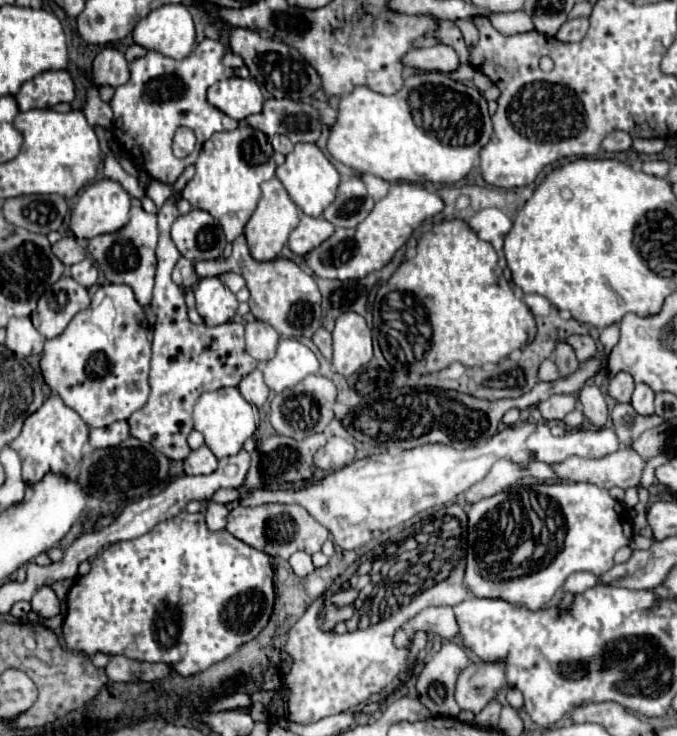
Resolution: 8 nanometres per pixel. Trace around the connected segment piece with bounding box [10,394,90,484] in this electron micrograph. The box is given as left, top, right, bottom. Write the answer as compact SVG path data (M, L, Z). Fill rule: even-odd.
M52 394L38 412L26 418L20 436L10 444L22 458L22 478L26 484L38 482L48 470L72 474L82 458L82 448L88 442L88 424L68 408L56 394Z

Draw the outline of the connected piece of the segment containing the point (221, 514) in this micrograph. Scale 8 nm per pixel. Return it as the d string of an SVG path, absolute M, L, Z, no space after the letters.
M210 504L208 512L206 512L206 526L210 528L210 532L224 530L226 516L228 516L228 510L224 504Z

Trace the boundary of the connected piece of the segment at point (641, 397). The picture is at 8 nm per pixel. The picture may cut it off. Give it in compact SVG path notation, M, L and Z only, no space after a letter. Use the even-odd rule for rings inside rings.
M636 384L632 394L632 408L642 416L654 414L654 392L646 384Z

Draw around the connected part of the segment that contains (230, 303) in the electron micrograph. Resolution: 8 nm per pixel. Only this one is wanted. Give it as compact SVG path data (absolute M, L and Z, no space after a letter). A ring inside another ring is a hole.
M202 278L194 294L196 294L196 310L204 318L206 326L226 324L234 318L238 300L218 278Z

